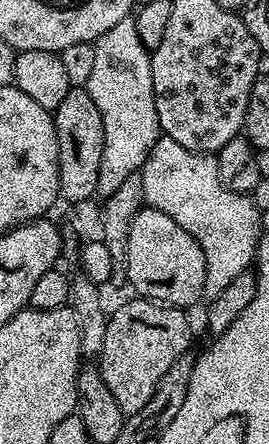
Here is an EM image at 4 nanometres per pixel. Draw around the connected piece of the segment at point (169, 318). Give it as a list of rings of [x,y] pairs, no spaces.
[[[132,297],[129,303],[122,304],[107,316],[106,337],[98,356],[98,366],[102,381],[106,381],[124,416],[138,413],[138,409],[154,397],[154,389],[158,389],[158,381],[162,381],[170,365],[174,365],[178,357],[189,354],[192,327],[184,315],[187,314],[181,308]]]

